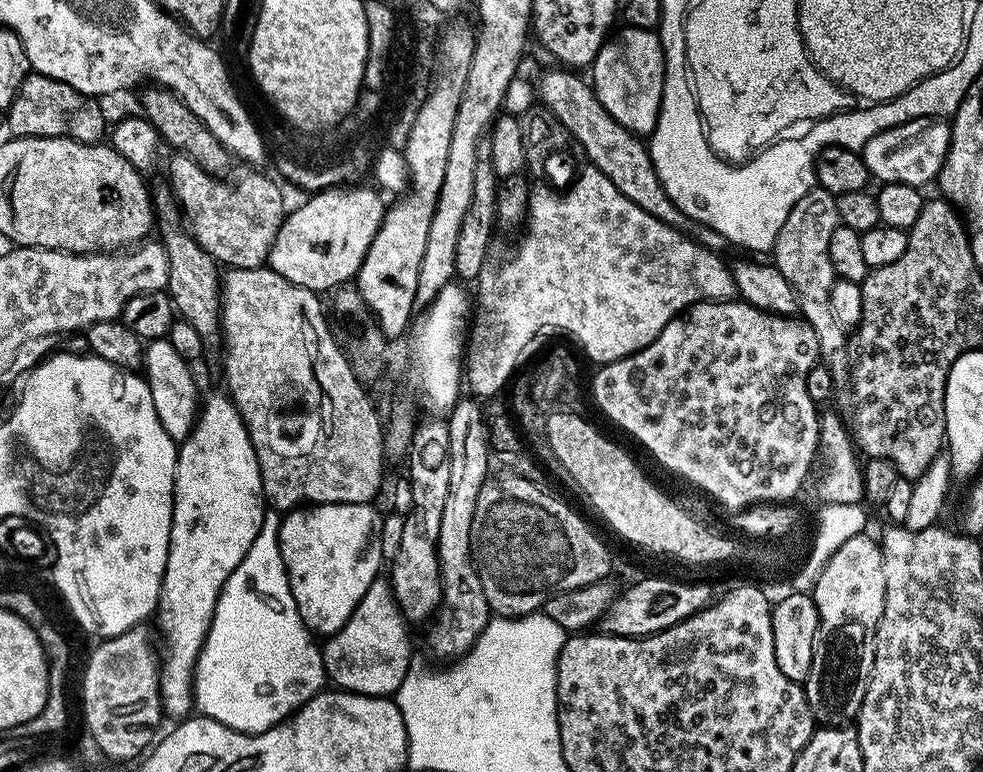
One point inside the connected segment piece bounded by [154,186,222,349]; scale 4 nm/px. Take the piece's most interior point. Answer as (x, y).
(195, 281)

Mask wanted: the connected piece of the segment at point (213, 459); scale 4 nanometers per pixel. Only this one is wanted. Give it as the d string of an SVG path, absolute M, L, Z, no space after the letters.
M227 394L212 396L208 401L205 399L196 417L195 427L179 445L176 453L172 529L164 581L160 587L158 617L160 616L160 636L165 644L160 666L160 697L169 717L172 715L184 718L193 711L196 659L204 649L204 639L212 625L220 591L250 550L254 538L258 538L265 511L262 474L244 417L236 408L235 401Z

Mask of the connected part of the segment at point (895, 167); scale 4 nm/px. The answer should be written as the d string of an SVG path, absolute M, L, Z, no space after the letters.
M923 116L905 124L882 130L866 142L862 159L873 181L880 184L906 182L906 186L923 189L939 177L944 169L944 159L948 157L948 147L952 141L952 125L947 119Z

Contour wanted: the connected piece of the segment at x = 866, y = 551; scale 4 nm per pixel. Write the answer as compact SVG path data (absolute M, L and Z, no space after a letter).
M868 534L854 536L848 542L842 543L821 570L821 576L817 578L810 595L820 611L821 633L816 645L814 662L810 666L810 674L802 687L817 725L848 726L859 717L862 698L866 698L876 657L876 628L880 624L886 598L883 547L877 541L875 544Z

